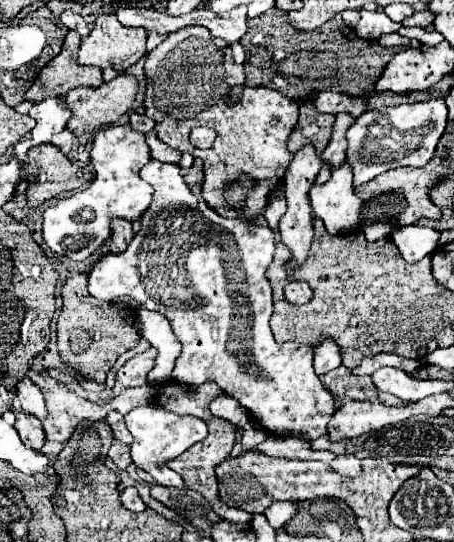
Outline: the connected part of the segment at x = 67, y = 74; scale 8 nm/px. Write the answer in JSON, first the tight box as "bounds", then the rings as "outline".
{"bounds":[24,32,102,104],"outline":[[[68,32],[62,52],[40,70],[34,84],[26,90],[24,100],[38,104],[48,96],[64,96],[68,94],[68,90],[76,86],[98,88],[102,84],[102,70],[78,66],[76,64],[78,50],[80,50],[80,36],[76,36],[76,32]]]}

